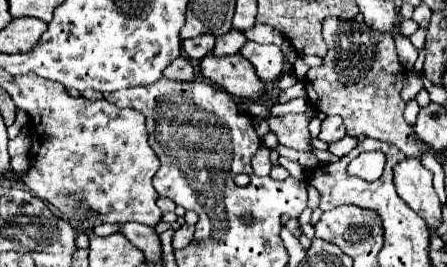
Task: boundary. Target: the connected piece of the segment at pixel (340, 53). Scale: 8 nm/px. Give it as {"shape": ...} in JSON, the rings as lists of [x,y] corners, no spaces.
{"shape":[[[326,18],[322,36],[328,44],[324,64],[320,68],[310,68],[306,74],[306,92],[312,106],[324,114],[342,116],[348,136],[370,136],[394,144],[406,156],[422,158],[428,146],[402,116],[404,100],[400,90],[404,84],[404,68],[398,62],[394,40],[370,30],[364,22],[340,18]]]}

